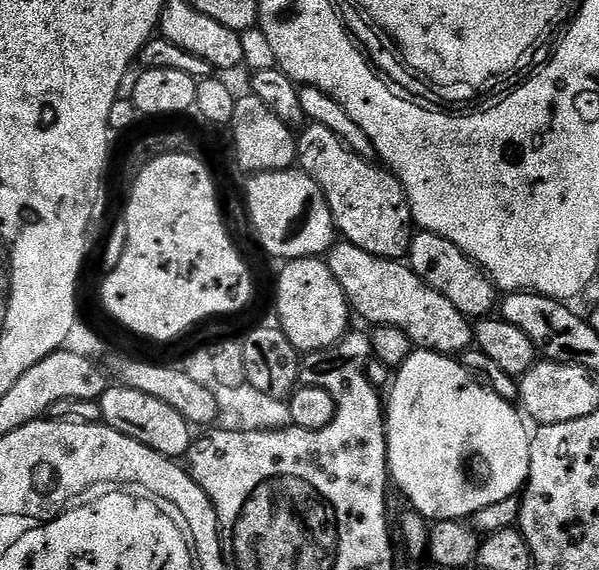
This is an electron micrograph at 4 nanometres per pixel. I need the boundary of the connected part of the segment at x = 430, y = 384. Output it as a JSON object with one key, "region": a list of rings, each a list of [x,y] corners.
{"region":[[[412,349],[409,360],[398,367],[389,393],[391,399],[388,397],[385,402],[387,473],[394,487],[396,484],[411,500],[414,513],[432,523],[467,520],[489,508],[489,504],[501,504],[501,500],[516,497],[526,486],[531,434],[524,415],[473,377],[462,361],[432,350]]]}

